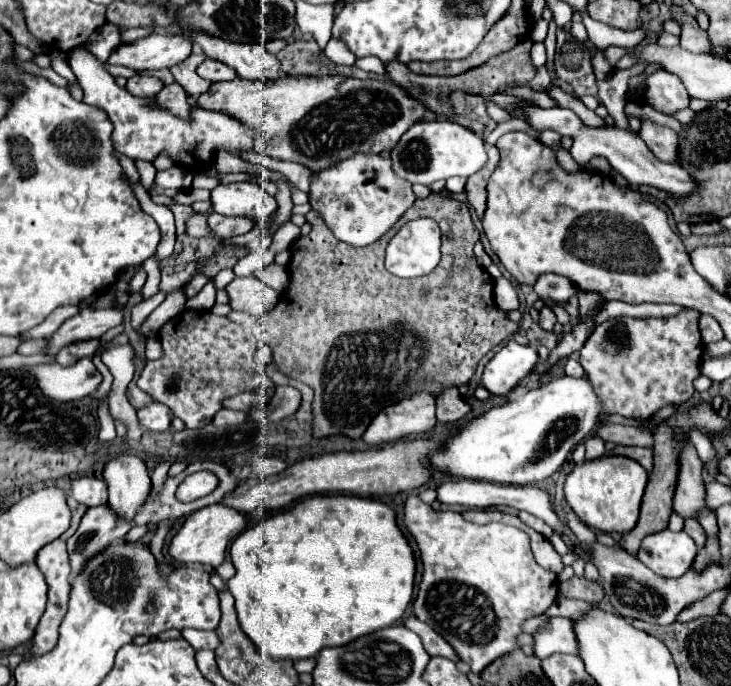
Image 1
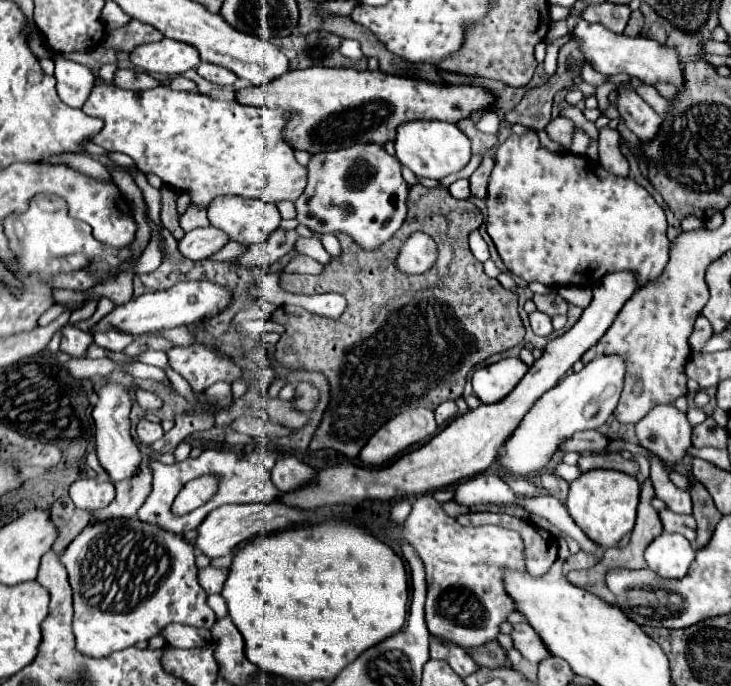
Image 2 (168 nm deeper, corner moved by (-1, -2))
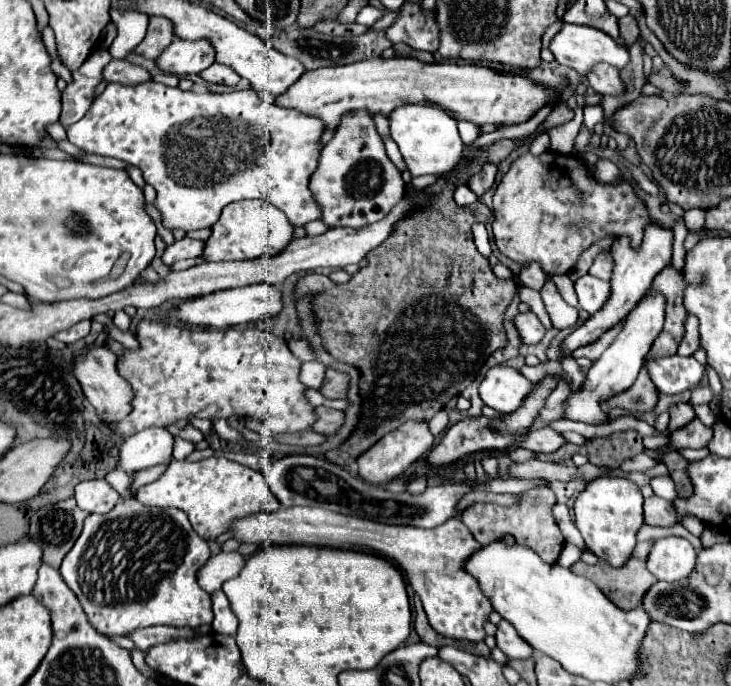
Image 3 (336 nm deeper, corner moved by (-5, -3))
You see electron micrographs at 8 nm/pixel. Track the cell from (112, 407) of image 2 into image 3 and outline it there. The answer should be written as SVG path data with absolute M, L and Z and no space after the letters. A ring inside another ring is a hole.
M106 345L102 347L92 347L84 357L74 361L74 375L82 385L82 391L86 395L86 399L90 401L92 407L96 407L96 415L102 423L118 423L122 421L132 407L132 399L134 399L134 389L132 385L118 373L116 367L116 357L106 349Z

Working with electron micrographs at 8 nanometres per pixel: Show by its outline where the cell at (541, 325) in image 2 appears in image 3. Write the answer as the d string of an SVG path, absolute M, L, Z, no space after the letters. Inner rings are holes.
M532 311L520 313L516 317L516 327L518 327L524 343L538 343L544 337L544 333L546 333L544 325L540 323L540 319Z

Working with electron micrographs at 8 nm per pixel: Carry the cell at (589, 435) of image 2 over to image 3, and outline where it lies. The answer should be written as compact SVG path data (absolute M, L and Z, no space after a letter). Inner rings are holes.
M546 427L546 429L538 429L538 431L530 431L526 435L526 439L522 441L522 447L532 449L536 453L554 453L560 447L564 447L568 441L554 429Z

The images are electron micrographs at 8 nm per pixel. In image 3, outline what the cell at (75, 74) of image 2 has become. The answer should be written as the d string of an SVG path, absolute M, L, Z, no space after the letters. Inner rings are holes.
M100 47L100 51L94 51L80 67L78 71L72 71L72 81L62 91L62 115L60 123L64 127L70 127L76 123L82 115L86 115L88 107L92 105L96 87L104 81L104 67L112 61L112 55L106 47Z

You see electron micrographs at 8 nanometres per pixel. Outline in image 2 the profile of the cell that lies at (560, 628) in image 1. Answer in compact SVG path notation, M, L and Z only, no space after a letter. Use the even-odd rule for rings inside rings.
M520 622L520 624L514 624L514 630L512 630L512 644L514 648L532 664L538 664L542 662L546 656L550 656L550 652L546 650L546 646L542 644L542 640L538 640L538 634L526 624L526 622Z

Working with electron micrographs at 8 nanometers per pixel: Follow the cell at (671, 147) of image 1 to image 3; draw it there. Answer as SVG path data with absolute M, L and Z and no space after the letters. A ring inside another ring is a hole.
M594 67L594 71L590 71L586 77L596 93L612 97L622 97L626 93L626 83L620 79L620 73L614 71L614 67Z

